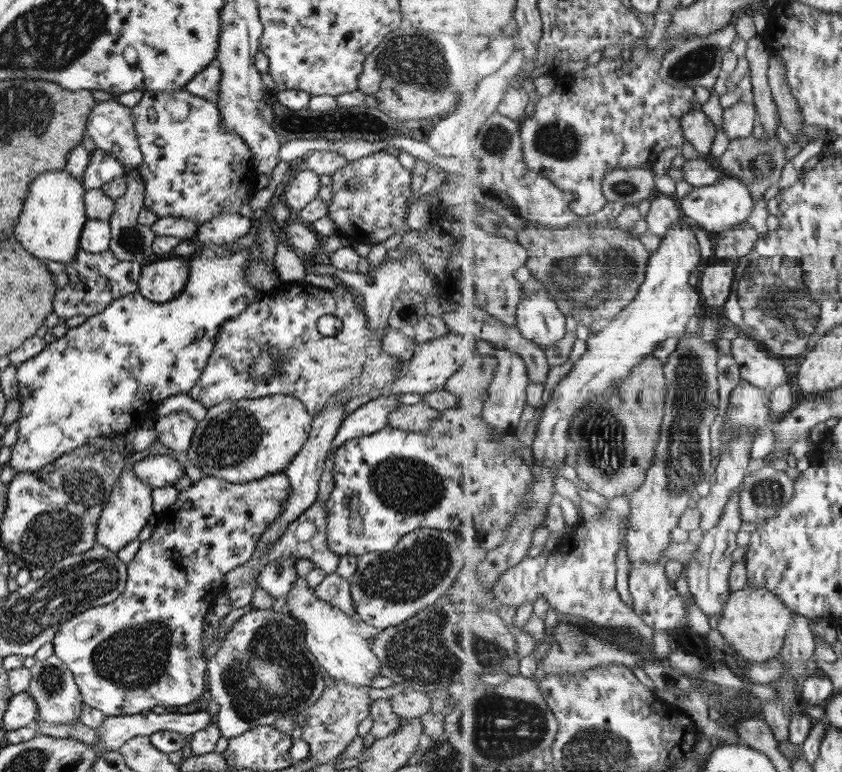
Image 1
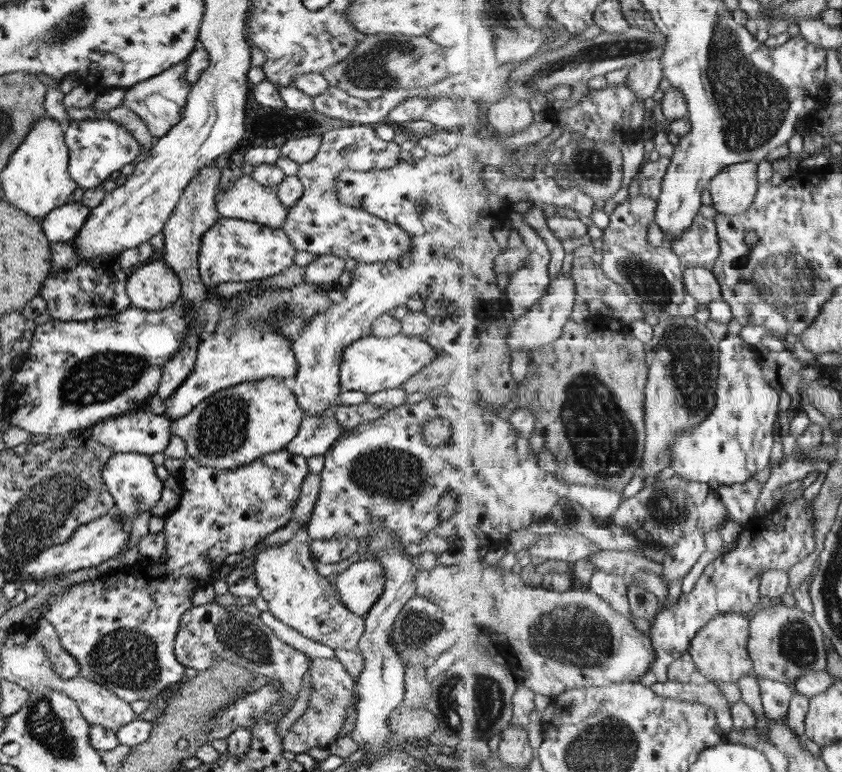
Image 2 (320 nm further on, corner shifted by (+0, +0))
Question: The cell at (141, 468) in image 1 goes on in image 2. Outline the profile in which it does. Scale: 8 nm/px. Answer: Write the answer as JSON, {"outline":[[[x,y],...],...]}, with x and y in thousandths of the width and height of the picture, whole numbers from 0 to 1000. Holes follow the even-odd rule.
{"outline":[[[132,587],[119,609],[120,622],[135,648],[135,655],[131,661],[143,671],[147,687],[154,687],[158,668],[166,663],[178,663],[190,645],[192,624],[186,620],[184,602],[177,593],[178,589],[172,588]]]}

